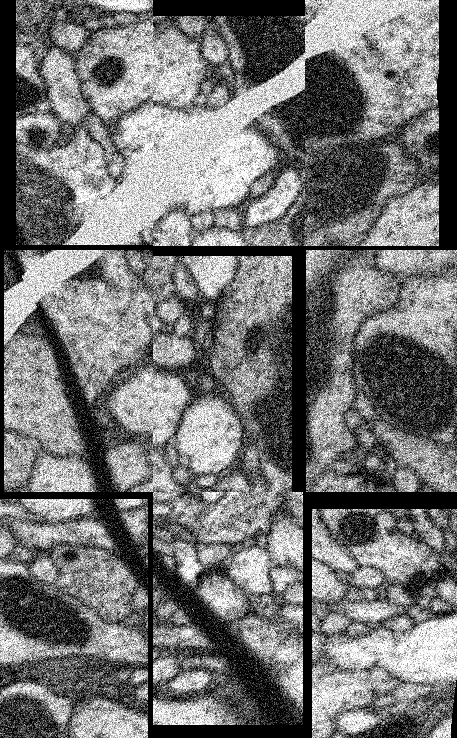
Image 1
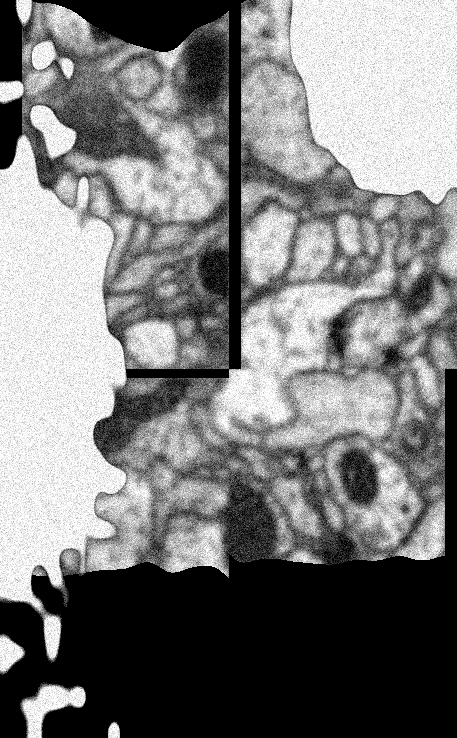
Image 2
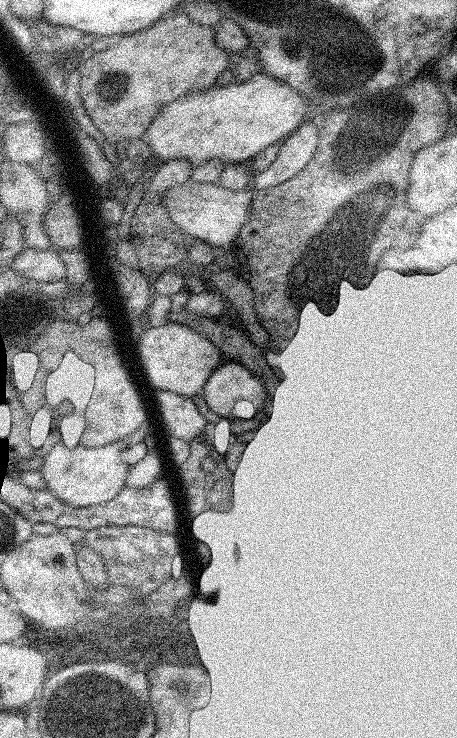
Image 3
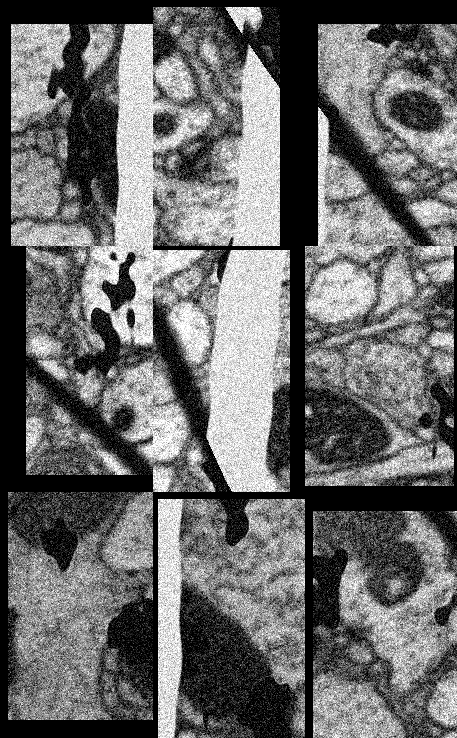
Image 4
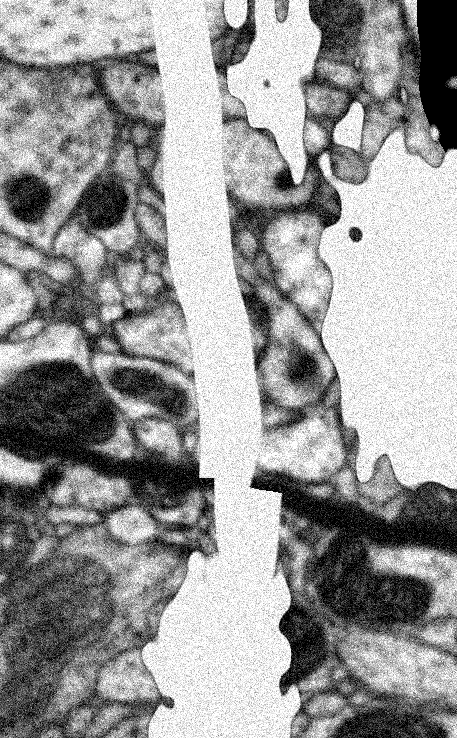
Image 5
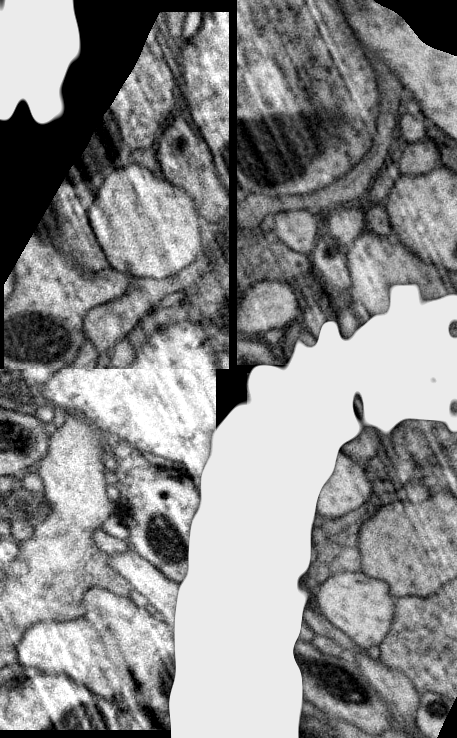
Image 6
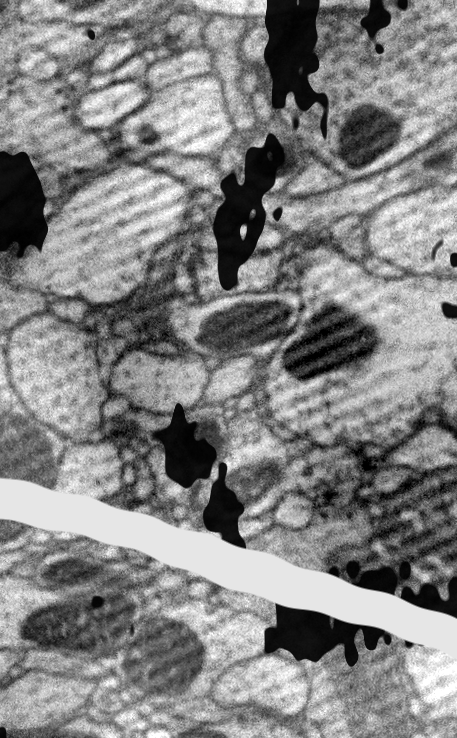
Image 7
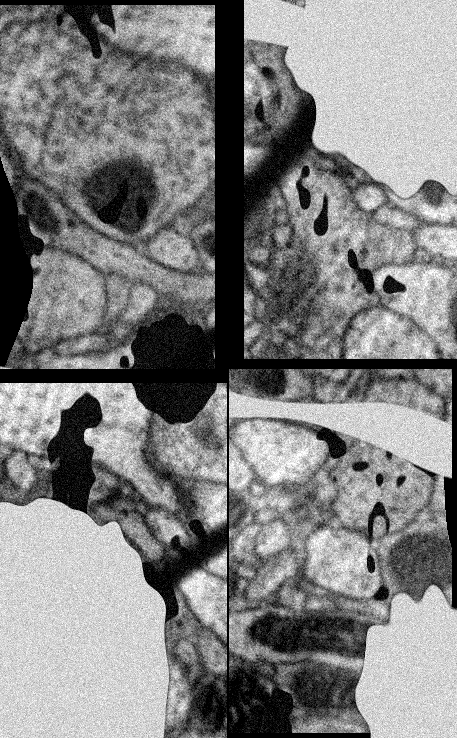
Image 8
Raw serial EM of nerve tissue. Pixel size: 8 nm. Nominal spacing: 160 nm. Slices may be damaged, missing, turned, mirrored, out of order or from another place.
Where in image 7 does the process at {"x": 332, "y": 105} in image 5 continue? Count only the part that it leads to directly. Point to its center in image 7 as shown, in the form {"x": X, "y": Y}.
{"x": 122, "y": 46}

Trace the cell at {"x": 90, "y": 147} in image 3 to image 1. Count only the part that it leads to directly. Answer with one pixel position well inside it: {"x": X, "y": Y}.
{"x": 68, "y": 103}

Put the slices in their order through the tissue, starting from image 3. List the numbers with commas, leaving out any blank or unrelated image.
3, 1, 4, 2, 6, 8, 7, 5

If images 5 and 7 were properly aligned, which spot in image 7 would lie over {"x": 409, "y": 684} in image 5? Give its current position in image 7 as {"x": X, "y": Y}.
{"x": 56, "y": 701}

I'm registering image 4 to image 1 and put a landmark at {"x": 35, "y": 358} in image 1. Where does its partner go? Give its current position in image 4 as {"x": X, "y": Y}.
{"x": 325, "y": 696}

